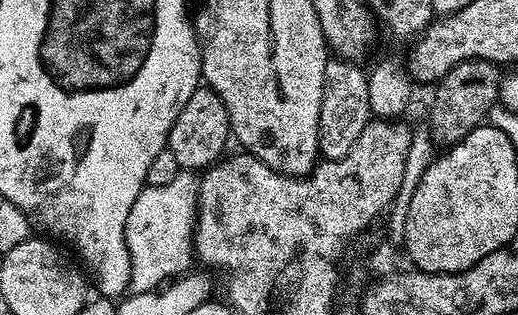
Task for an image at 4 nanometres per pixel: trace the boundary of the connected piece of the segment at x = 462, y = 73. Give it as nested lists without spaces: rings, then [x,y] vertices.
[[[473,58],[456,64],[456,68],[448,71],[433,87],[434,103],[430,106],[431,136],[429,137],[439,147],[442,145],[442,148],[449,148],[455,146],[460,140],[464,140],[468,132],[483,125],[490,117],[490,110],[499,101],[499,81],[499,67],[483,58]]]

